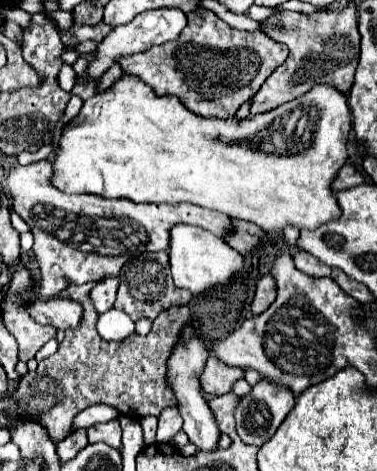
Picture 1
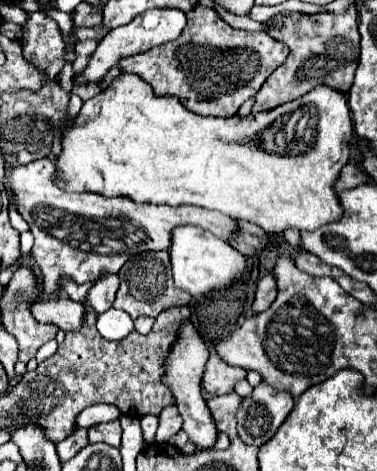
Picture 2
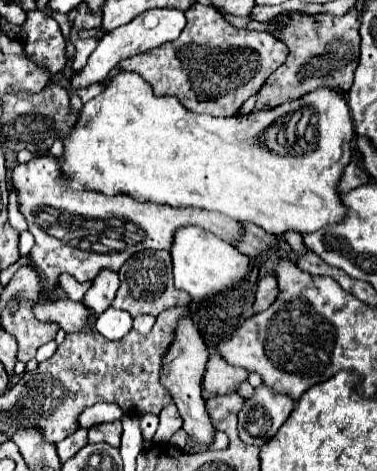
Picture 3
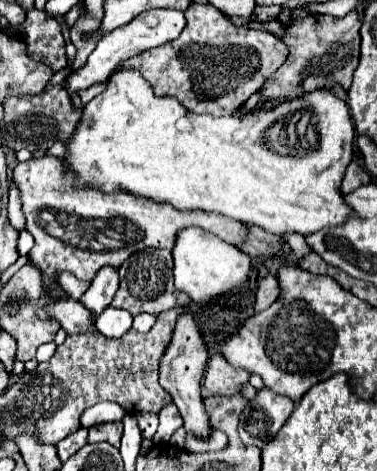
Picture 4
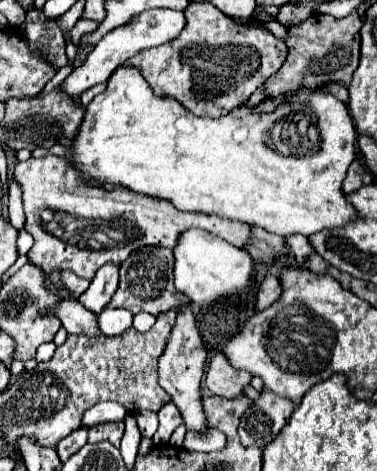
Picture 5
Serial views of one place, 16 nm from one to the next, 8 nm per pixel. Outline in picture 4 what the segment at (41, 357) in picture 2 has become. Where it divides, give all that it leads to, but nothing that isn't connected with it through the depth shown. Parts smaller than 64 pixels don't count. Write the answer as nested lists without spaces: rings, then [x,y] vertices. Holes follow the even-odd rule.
[[[54,341],[41,345],[37,349],[36,356],[35,356],[36,360],[39,363],[49,360],[54,355],[56,348],[57,345],[55,344]]]

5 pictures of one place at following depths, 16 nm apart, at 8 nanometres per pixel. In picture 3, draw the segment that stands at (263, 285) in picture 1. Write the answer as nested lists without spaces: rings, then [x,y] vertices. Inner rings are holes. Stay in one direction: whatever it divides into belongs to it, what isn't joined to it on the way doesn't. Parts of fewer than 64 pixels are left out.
[[[266,274],[260,282],[258,282],[258,290],[256,290],[256,300],[254,300],[254,312],[262,312],[266,310],[276,298],[278,298],[278,282],[272,274]]]

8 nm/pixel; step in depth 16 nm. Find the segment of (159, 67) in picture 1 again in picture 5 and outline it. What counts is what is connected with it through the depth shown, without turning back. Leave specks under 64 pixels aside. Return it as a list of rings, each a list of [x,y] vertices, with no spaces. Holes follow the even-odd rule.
[[[190,2],[184,16],[186,26],[178,38],[146,48],[124,64],[138,68],[156,96],[170,96],[196,116],[226,116],[236,104],[246,102],[286,60],[286,44],[270,30],[236,24],[210,2]]]

